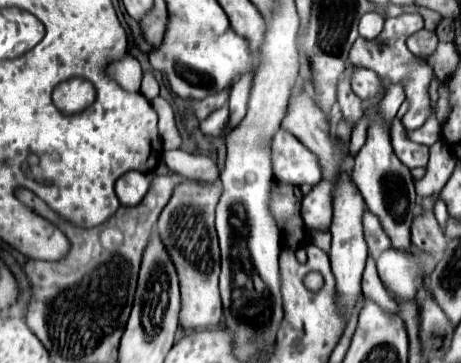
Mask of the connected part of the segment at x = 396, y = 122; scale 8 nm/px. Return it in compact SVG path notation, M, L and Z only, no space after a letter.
M398 117L392 119L390 135L392 135L394 153L398 155L398 159L402 163L406 163L410 169L414 169L414 167L426 167L426 163L428 163L428 147L420 145L420 143L414 143L414 141L408 139L406 129L402 125L402 119L398 119Z

